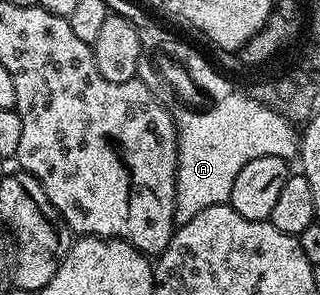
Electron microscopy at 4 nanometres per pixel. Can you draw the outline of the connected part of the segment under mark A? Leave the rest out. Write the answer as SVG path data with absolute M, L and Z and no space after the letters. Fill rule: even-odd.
M248 95L248 96L247 96L247 97L245 97L245 98L227 98L227 99L226 99L226 100L224 100L224 101L221 101L221 103L220 103L220 106L219 106L219 107L211 107L211 106L209 106L209 107L208 107L208 108L207 108L207 109L205 109L205 111L191 111L191 109L190 109L190 108L188 108L188 107L175 107L175 106L173 106L173 107L172 107L172 108L171 108L171 112L172 112L172 119L173 119L173 120L174 120L174 122L176 122L176 204L175 204L175 205L174 205L174 220L175 220L175 222L176 222L176 223L177 223L177 224L181 224L181 223L185 223L185 222L186 222L186 221L190 221L190 217L195 217L195 216L196 216L196 214L197 214L197 213L202 213L202 209L206 209L206 208L207 208L207 207L209 207L209 206L210 206L210 205L218 205L218 204L219 204L219 203L228 203L228 198L229 198L229 197L230 197L230 189L234 189L234 177L238 177L238 172L240 172L240 171L241 171L241 169L242 169L242 165L246 165L246 161L254 161L254 157L282 157L282 158L283 158L283 159L287 159L287 160L291 160L291 159L292 159L292 158L293 158L293 156L295 156L295 155L296 155L296 154L297 154L297 151L298 151L298 131L297 131L297 128L296 128L296 127L295 127L295 126L293 126L293 124L292 124L292 123L291 123L291 122L289 122L289 120L288 120L288 118L287 118L287 116L285 116L285 115L284 115L284 114L281 114L281 113L280 113L280 111L279 111L279 110L277 110L277 108L276 108L276 107L275 107L275 106L272 106L272 105L269 105L269 104L268 104L268 103L267 103L267 102L260 102L260 101L258 101L258 100L252 100L252 99L251 99L251 97L249 97L249 95ZM192 141L196 141L196 143L202 143L202 145L222 145L222 147L192 147L192 145L190 145L190 143L192 143Z

